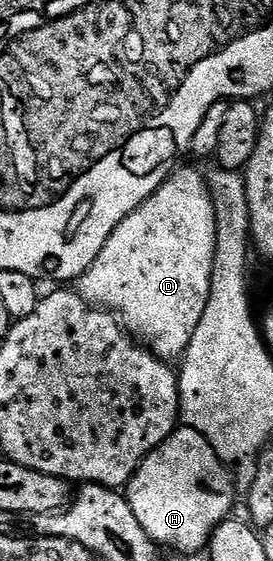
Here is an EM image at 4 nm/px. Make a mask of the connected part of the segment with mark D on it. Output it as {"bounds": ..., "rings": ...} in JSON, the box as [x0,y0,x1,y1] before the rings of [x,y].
{"bounds":[78,166,216,352],"rings":[[[188,166],[182,167],[181,170],[173,169],[168,177],[164,179],[164,183],[144,203],[138,208],[134,208],[134,212],[130,212],[130,216],[126,216],[126,220],[122,220],[122,224],[118,224],[118,228],[114,228],[114,232],[110,236],[110,240],[106,240],[102,252],[98,252],[98,260],[94,260],[94,264],[90,264],[87,272],[78,279],[78,293],[80,298],[84,302],[87,302],[88,305],[103,308],[109,312],[115,312],[118,315],[119,321],[137,339],[140,339],[149,347],[173,346],[176,352],[180,352],[190,344],[190,340],[202,320],[202,312],[206,308],[208,297],[212,291],[212,269],[214,268],[215,255],[216,209],[212,203],[212,193],[208,191],[208,183],[205,175],[203,173],[200,175],[198,171],[191,170]]]}

